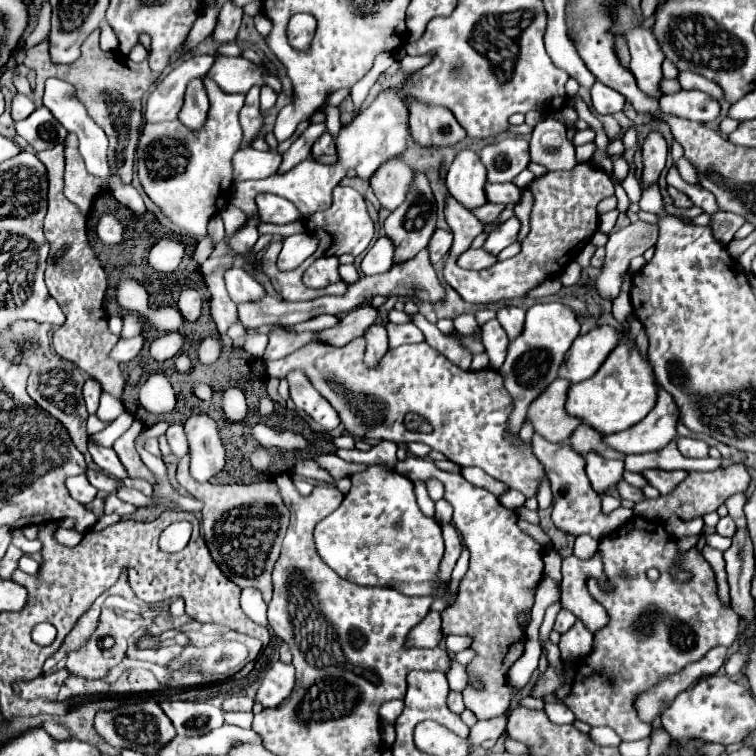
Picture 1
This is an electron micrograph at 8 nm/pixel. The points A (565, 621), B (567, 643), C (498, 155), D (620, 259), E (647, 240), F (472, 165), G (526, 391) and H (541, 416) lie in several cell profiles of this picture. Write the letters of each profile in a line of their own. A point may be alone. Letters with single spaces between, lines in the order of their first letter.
A
B
C
D E
F
G
H

